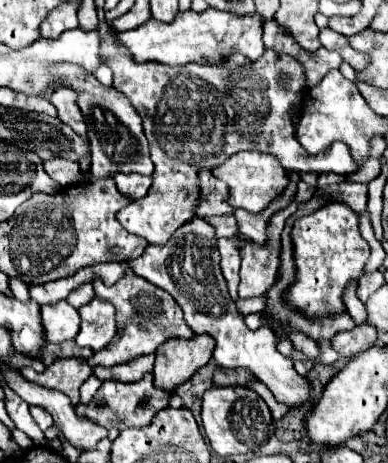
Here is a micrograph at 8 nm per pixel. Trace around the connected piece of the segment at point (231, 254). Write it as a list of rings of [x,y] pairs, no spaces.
[[[235,236],[233,238],[219,238],[217,248],[221,252],[221,270],[223,270],[223,276],[227,280],[231,298],[239,300],[237,286],[239,286],[239,262],[241,262],[241,258],[239,258],[237,238]]]

